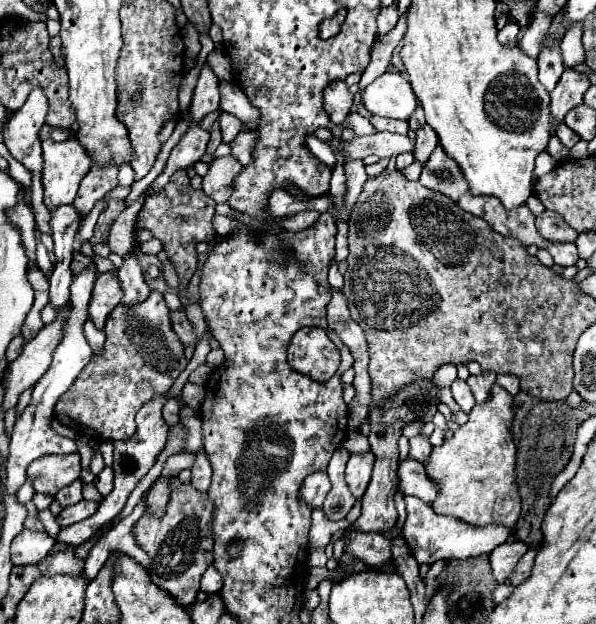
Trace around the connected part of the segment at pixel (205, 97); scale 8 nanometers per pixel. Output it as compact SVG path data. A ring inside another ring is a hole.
M205 62L199 74L199 82L195 86L193 92L193 100L191 100L191 116L195 122L199 122L205 114L219 110L219 80L213 74L211 66Z

